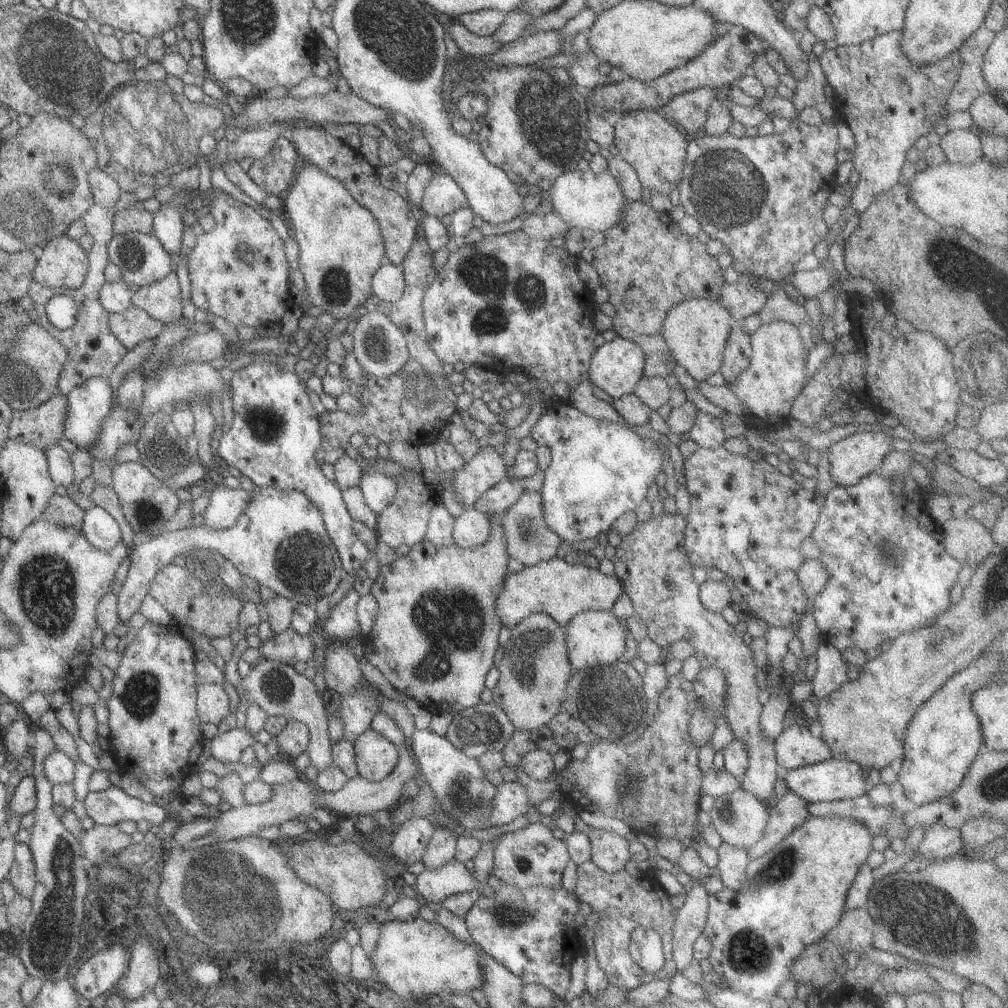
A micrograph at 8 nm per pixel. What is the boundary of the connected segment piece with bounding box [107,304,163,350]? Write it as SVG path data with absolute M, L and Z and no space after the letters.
M129 305L120 313L108 313L109 332L129 350L138 342L154 339L162 331L162 322L153 320L143 310Z

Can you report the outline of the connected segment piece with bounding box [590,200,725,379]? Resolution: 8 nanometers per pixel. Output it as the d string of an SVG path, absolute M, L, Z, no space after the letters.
M627 201L624 205L624 211L622 212L622 218L619 219L617 224L614 224L613 227L608 228L604 234L604 241L601 246L595 247L592 250L592 260L590 265L593 267L593 270L597 272L599 277L599 282L605 287L605 290L608 290L608 301L611 303L615 311L615 316L612 318L613 330L617 333L617 337L621 337L630 341L633 341L639 348L643 351L644 354L644 367L642 370L643 377L663 377L670 379L671 370L676 365L675 359L671 356L667 345L662 337L662 320L664 319L666 310L671 308L674 304L677 304L683 299L688 299L689 297L703 297L704 299L709 299L715 301L721 290L721 286L725 284L724 278L722 277L723 270L717 265L716 257L710 256L707 251L705 251L705 246L701 243L697 237L684 235L677 226L677 223L669 218L668 213L658 213L654 212L651 207L642 201Z

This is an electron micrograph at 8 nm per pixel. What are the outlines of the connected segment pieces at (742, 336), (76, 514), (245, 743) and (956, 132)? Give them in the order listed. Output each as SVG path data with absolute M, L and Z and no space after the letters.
M732 327L727 337L722 361L718 371L729 384L735 377L747 368L749 357L752 350L750 347L750 335L745 333L743 328Z
M53 495L47 500L47 508L41 512L41 521L53 524L57 528L80 530L83 511L67 495Z
M233 727L216 736L211 742L211 754L221 763L236 762L244 748L251 747L255 736L247 727Z
M953 129L940 137L939 148L950 163L970 165L983 158L982 148L974 129Z

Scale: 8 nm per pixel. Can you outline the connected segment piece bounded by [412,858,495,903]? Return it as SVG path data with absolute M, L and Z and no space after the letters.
M454 858L439 868L419 872L412 888L415 888L417 897L426 903L438 903L448 896L464 892L474 892L488 898L495 894L490 885L478 883L472 872Z

